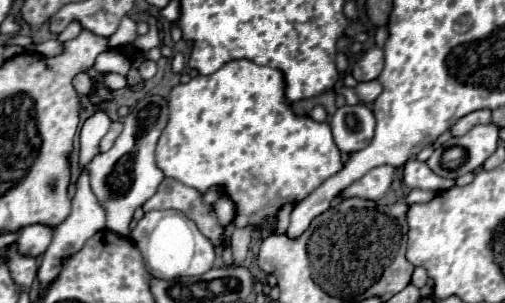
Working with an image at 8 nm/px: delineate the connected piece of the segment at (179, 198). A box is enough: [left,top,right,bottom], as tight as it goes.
[143,177,225,249]

